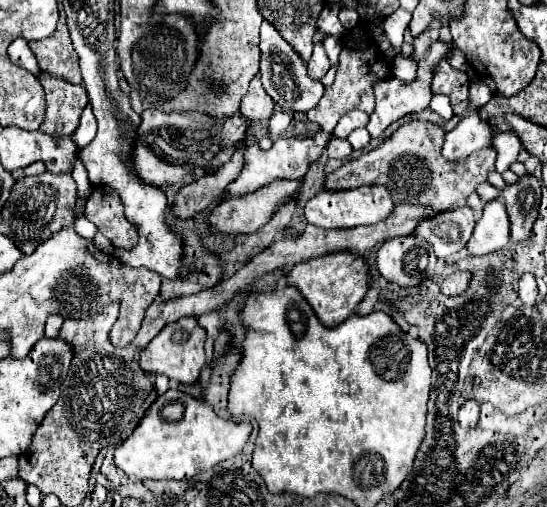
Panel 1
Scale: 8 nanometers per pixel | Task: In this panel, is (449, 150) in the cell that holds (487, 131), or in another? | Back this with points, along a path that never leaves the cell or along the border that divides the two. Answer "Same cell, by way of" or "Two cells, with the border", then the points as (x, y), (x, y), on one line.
Same cell, by way of (465, 130), (449, 147)

